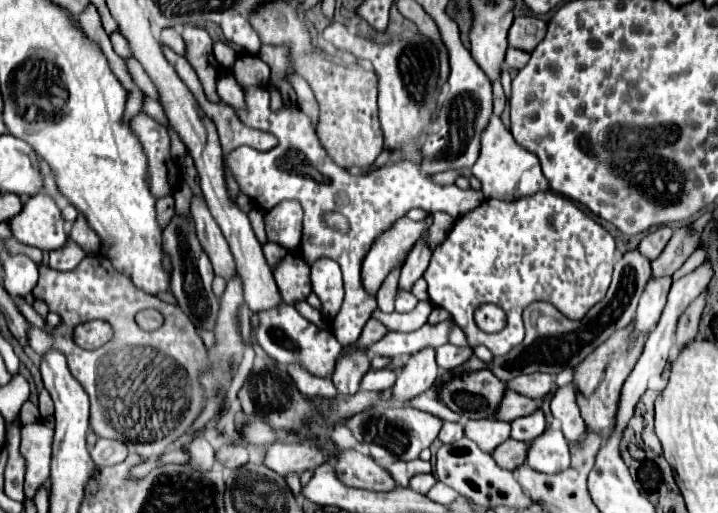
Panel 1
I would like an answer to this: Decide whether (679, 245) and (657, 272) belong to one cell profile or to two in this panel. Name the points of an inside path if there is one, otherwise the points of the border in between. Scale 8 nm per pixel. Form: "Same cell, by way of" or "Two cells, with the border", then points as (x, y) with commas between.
Same cell, by way of (669, 257)

